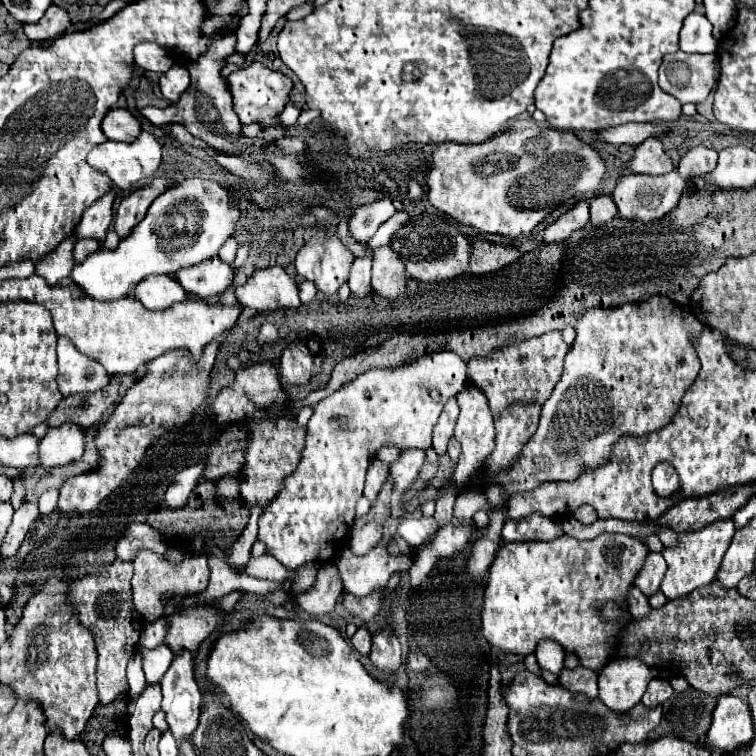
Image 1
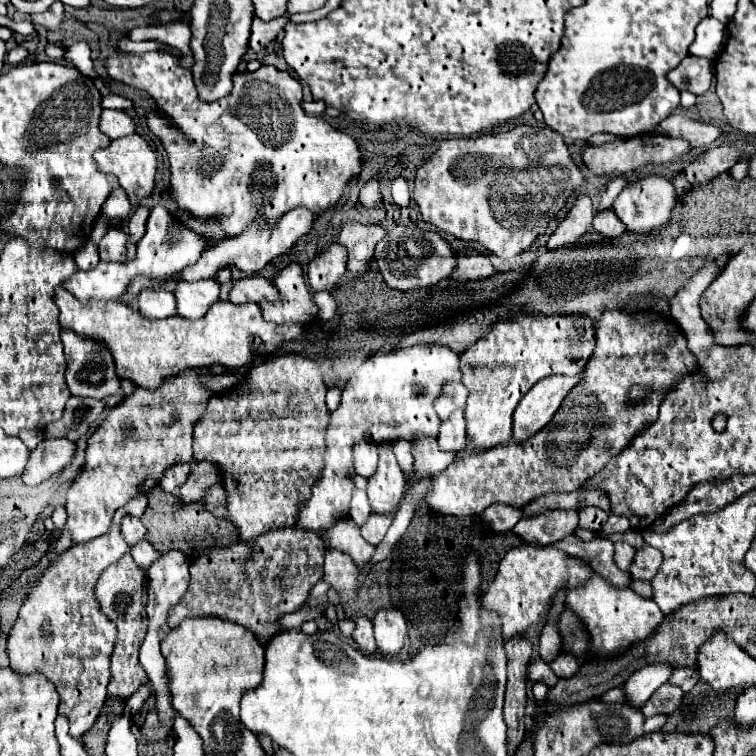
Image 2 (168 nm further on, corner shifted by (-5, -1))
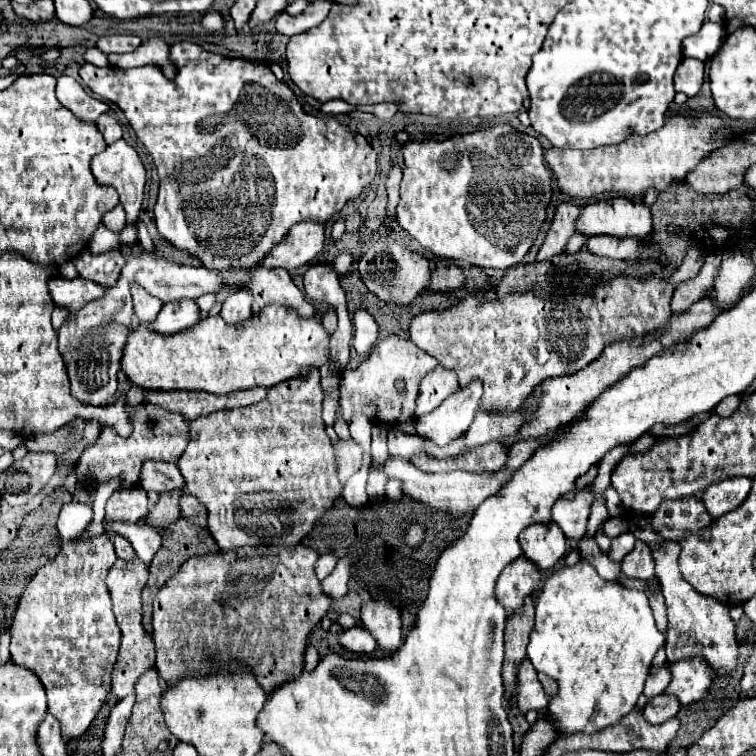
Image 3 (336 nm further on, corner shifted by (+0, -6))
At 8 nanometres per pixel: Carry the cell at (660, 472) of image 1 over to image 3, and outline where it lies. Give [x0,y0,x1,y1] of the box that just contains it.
[702,476,752,518]

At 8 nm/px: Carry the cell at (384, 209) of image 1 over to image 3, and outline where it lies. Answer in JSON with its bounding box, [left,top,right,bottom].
[332,250,355,274]

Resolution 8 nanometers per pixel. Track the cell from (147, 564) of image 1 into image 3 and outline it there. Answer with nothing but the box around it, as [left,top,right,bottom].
[114,534,136,560]

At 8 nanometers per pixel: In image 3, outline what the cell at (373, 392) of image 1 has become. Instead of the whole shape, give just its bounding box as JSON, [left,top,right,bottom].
[340,338,440,426]

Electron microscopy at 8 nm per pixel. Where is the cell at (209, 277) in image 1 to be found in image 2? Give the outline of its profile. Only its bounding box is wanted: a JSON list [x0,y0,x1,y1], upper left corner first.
[175,279,219,319]

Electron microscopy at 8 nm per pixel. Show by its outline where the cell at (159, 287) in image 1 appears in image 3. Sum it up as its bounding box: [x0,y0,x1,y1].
[132,286,162,324]

